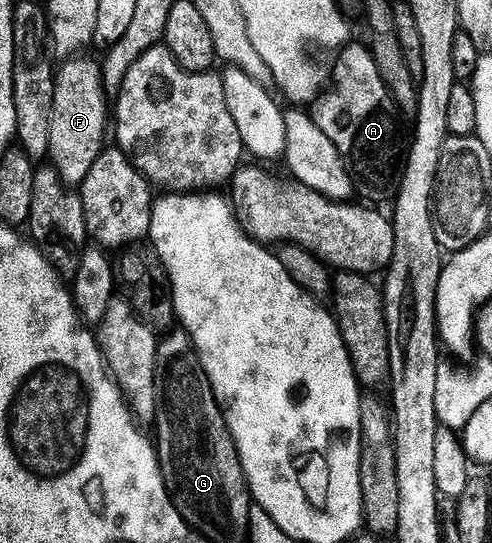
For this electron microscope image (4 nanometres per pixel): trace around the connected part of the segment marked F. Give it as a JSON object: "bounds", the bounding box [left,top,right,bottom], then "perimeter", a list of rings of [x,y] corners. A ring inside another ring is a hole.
{"bounds":[48,60,110,188],"perimeter":[[[82,60],[80,62],[68,62],[57,69],[54,108],[51,112],[50,148],[48,149],[49,161],[56,167],[65,183],[76,188],[84,182],[90,174],[90,169],[97,162],[106,148],[104,140],[106,130],[110,128],[110,100],[106,98],[104,90],[106,76],[103,67],[98,61]]]}

